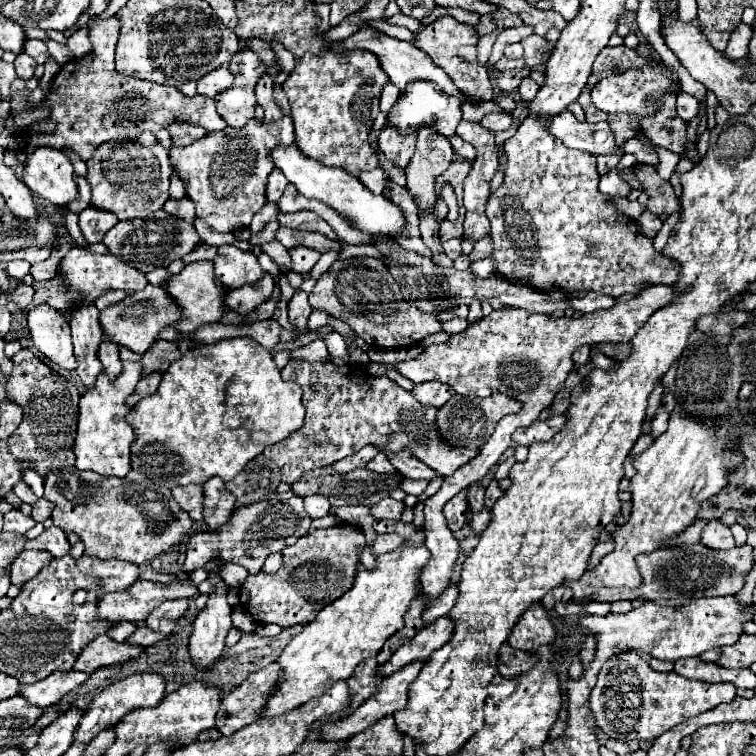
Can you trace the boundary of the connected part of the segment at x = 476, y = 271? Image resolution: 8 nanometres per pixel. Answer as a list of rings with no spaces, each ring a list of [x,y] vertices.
[[[488,256],[488,258],[482,258],[482,260],[470,262],[470,272],[472,272],[476,278],[490,278],[490,276],[502,278],[492,266],[494,266],[494,264],[492,264],[492,256]]]

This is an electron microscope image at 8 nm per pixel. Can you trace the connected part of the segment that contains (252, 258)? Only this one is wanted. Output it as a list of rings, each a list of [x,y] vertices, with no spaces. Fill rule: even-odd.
[[[226,244],[218,248],[218,254],[214,258],[214,272],[216,278],[228,290],[244,284],[252,284],[264,274],[256,254],[250,250],[240,250],[234,244]]]

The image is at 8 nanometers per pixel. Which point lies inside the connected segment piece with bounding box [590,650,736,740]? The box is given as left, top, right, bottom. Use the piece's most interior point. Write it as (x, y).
(630, 700)

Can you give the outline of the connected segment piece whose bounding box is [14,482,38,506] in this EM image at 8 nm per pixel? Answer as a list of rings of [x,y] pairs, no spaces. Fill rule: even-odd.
[[[18,482],[16,486],[14,486],[14,494],[22,500],[22,502],[26,502],[26,504],[30,504],[30,506],[34,506],[36,504],[36,494],[30,490],[30,486],[26,486],[24,482]]]

